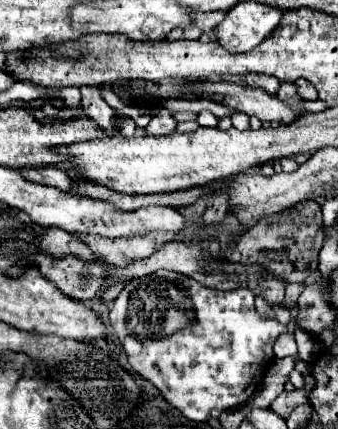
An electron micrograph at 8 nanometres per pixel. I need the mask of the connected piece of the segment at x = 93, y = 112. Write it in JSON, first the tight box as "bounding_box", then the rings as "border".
{"bounding_box":[81,85,115,131],"border":[[[91,85],[91,87],[83,87],[81,89],[81,107],[83,107],[83,111],[85,111],[85,115],[91,119],[91,121],[95,121],[103,131],[113,131],[115,127],[113,127],[113,109],[101,99],[101,95],[99,95],[99,91],[97,91],[97,87],[95,85]]]}

